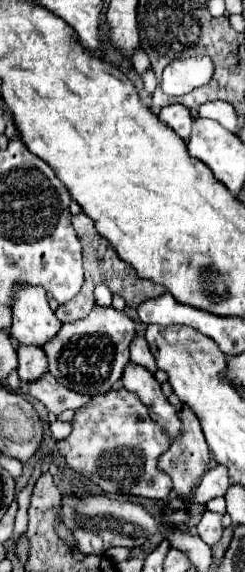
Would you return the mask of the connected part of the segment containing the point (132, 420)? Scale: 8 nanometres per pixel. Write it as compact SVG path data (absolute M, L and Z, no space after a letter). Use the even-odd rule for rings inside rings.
M111 389L105 395L93 397L87 405L77 409L73 417L73 431L67 439L59 441L59 451L69 463L71 469L77 473L89 477L95 481L105 493L127 493L127 495L141 495L149 499L165 499L171 493L171 479L165 473L157 471L157 457L167 451L172 444L172 440L162 427L152 419L147 419L149 409L137 399L137 395L129 393L127 389ZM137 417L143 417L141 423L137 423Z

